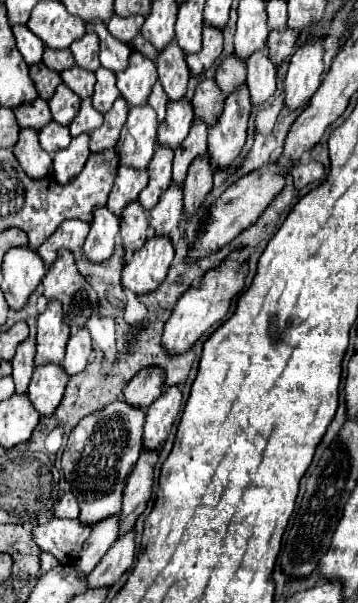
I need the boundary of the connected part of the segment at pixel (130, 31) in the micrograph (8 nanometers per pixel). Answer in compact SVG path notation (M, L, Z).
M113 16L113 18L109 18L109 22L107 22L107 30L117 38L117 40L121 40L121 42L131 42L137 34L139 34L139 30L141 30L141 26L143 26L143 16L129 16L129 18L121 18L121 16Z

